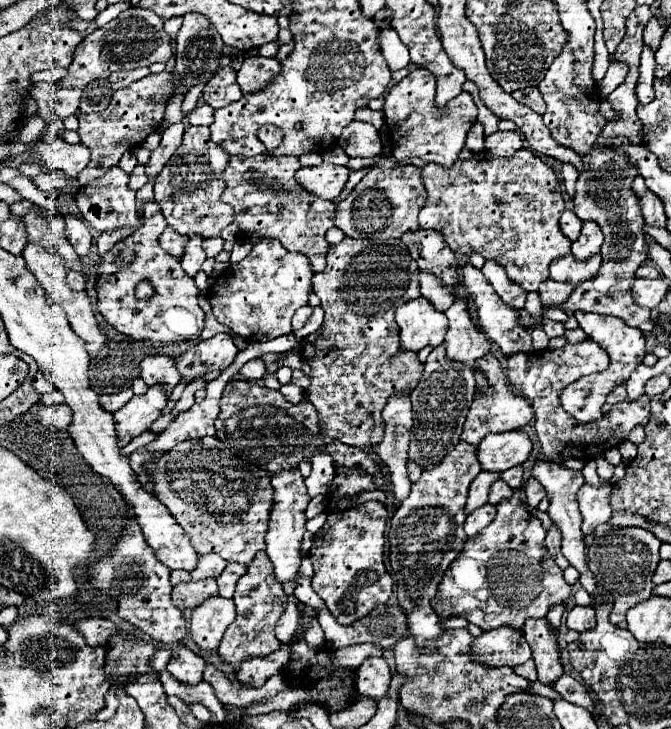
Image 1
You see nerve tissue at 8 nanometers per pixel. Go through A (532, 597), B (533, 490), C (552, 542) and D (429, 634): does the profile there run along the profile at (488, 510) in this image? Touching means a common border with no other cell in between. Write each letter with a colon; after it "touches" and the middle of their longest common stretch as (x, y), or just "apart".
A: touches (487, 525)
B: apart
C: apart
D: touches (464, 530)

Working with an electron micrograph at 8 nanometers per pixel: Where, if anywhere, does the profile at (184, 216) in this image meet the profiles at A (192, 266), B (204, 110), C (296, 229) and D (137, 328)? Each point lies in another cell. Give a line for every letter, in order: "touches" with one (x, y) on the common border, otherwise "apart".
A: touches (197, 235)
B: touches (199, 124)
C: touches (225, 190)
D: touches (161, 211)

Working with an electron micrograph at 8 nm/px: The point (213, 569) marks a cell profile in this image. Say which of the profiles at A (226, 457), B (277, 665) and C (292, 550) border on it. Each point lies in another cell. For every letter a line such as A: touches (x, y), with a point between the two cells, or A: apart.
A: touches (216, 553)
B: apart
C: apart

